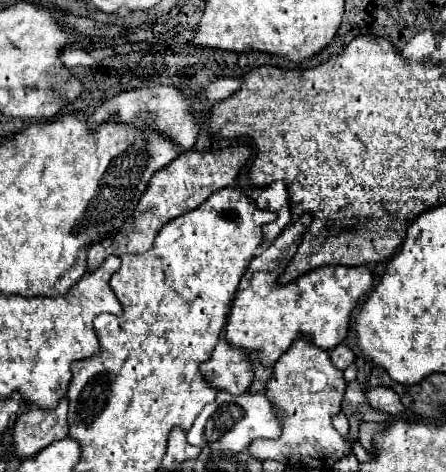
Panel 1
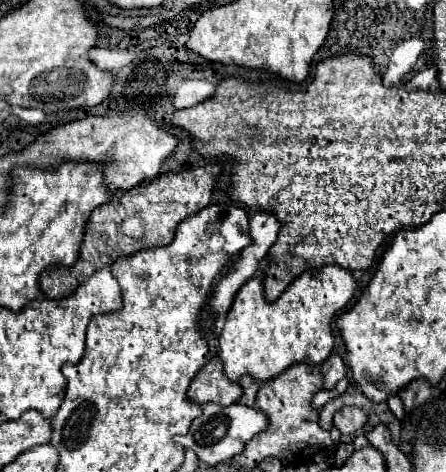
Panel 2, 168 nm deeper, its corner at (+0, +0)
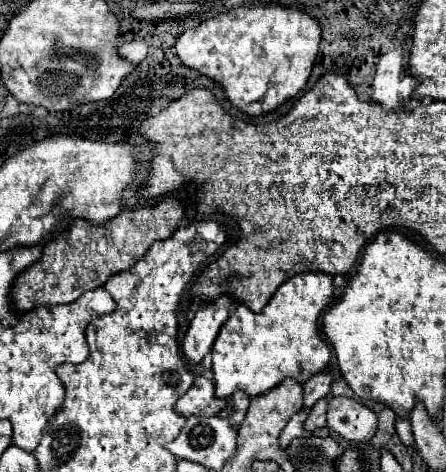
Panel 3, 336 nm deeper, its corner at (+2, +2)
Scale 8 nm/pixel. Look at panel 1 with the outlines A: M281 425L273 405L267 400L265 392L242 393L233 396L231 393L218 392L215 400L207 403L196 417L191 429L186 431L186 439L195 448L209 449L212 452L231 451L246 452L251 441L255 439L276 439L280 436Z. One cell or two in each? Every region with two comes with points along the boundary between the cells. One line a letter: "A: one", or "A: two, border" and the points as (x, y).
A: one

